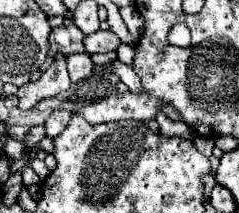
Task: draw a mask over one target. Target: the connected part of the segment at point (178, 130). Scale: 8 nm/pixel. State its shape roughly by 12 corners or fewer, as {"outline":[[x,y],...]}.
{"outline":[[155,114],[161,134],[193,140],[193,132],[183,122],[171,122]]}

